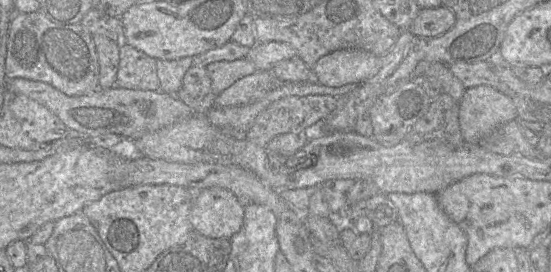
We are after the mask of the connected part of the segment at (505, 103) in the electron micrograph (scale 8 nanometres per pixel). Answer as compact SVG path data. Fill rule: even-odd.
M490 86L467 89L459 103L459 125L465 142L479 144L500 126L518 119L517 108L507 95Z

